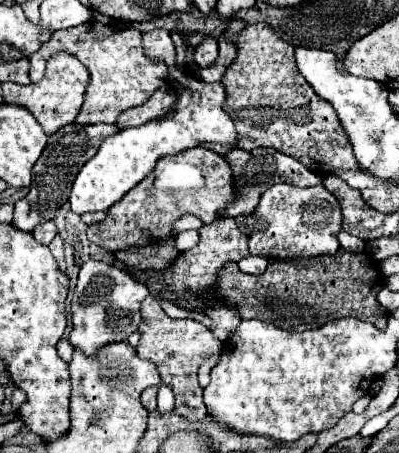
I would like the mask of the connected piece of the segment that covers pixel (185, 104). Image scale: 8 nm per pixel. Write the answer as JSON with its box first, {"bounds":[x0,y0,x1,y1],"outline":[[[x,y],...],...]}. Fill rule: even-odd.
{"bounds":[69,29,235,215],"outline":[[[153,29],[153,31],[145,31],[141,33],[143,35],[143,51],[145,55],[153,61],[153,63],[165,63],[169,67],[169,77],[167,77],[167,83],[173,87],[175,91],[175,105],[173,105],[173,113],[171,115],[165,115],[165,117],[159,117],[159,119],[153,119],[141,127],[129,127],[129,129],[123,129],[123,131],[117,131],[115,135],[107,137],[101,147],[97,149],[95,157],[91,157],[83,169],[79,171],[75,183],[73,183],[73,189],[71,189],[71,197],[69,197],[69,203],[71,203],[71,211],[77,213],[77,215],[83,215],[83,213],[89,213],[89,211],[107,211],[113,203],[117,203],[129,189],[133,189],[139,181],[143,181],[157,165],[157,161],[163,157],[163,155],[177,155],[179,151],[187,151],[187,149],[193,149],[193,147],[199,147],[203,143],[209,143],[209,141],[215,141],[215,143],[231,143],[235,145],[235,125],[233,121],[229,119],[229,115],[221,109],[223,103],[225,103],[225,91],[219,83],[211,85],[211,83],[203,83],[199,81],[193,73],[189,73],[185,67],[179,67],[177,65],[177,53],[175,53],[175,45],[169,37],[169,33],[165,29]]]}

